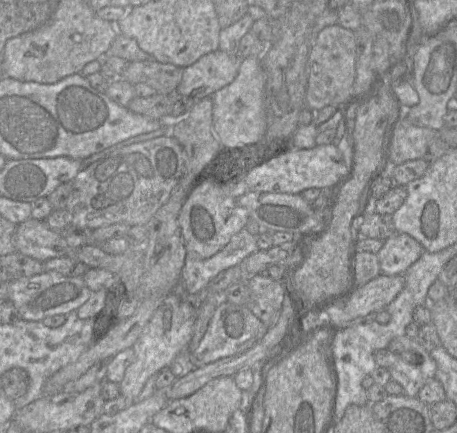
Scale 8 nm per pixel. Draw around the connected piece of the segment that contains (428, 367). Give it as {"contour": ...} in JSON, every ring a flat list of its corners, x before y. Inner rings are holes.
{"contour":[[407,335,396,337,387,349,396,355,396,362,388,370,403,387,404,395,417,397,428,381,436,379,437,364,416,339]]}

